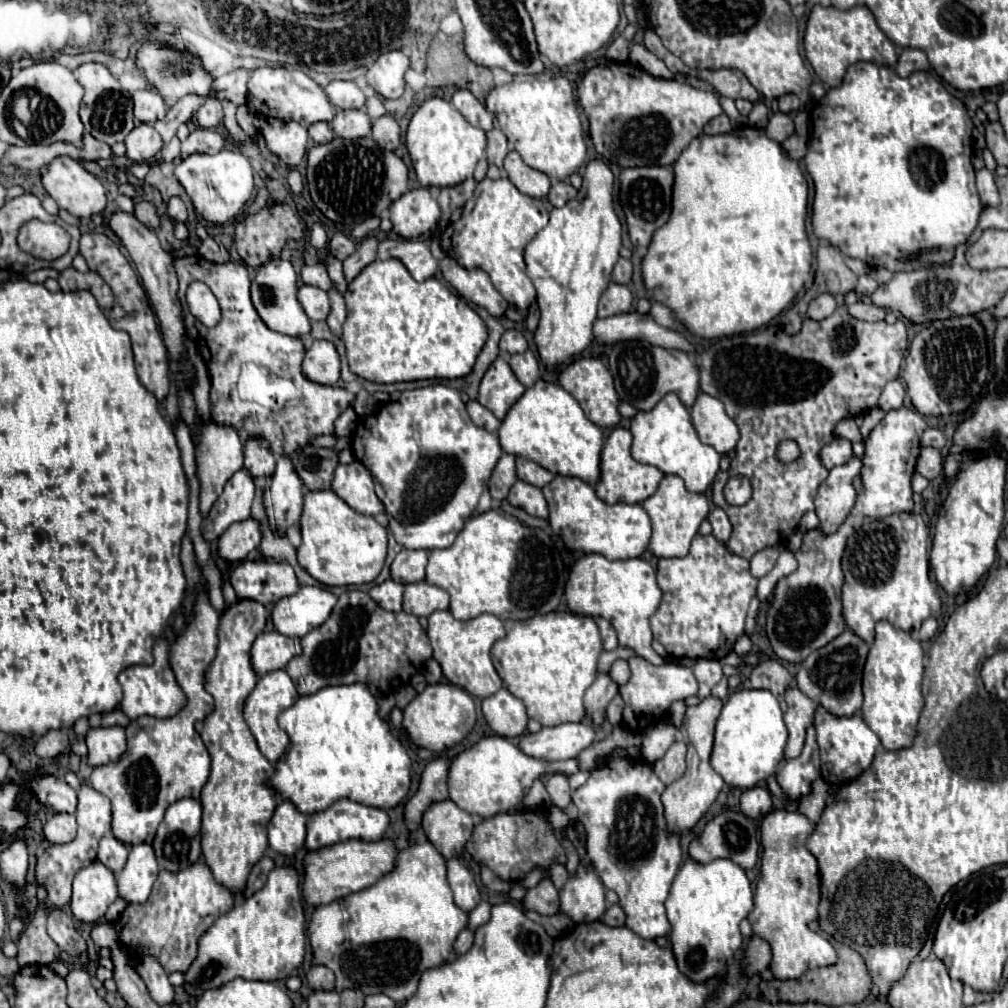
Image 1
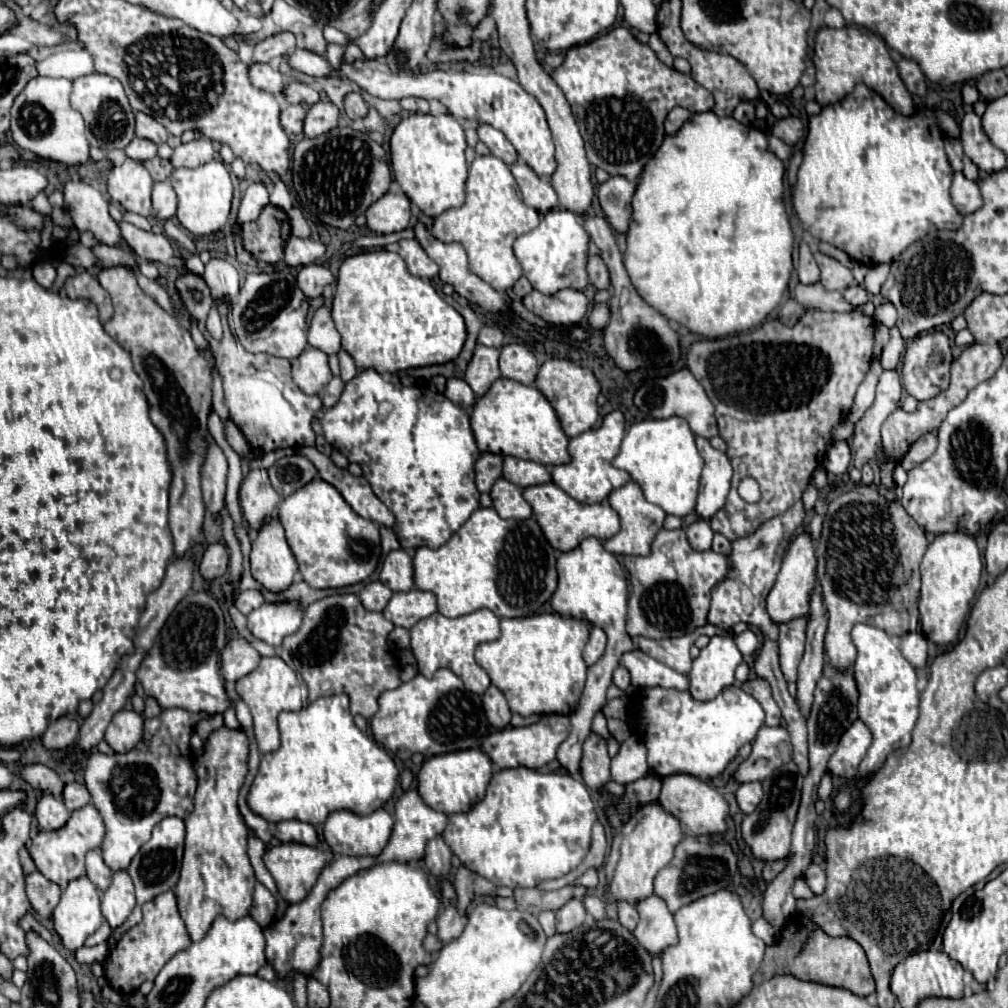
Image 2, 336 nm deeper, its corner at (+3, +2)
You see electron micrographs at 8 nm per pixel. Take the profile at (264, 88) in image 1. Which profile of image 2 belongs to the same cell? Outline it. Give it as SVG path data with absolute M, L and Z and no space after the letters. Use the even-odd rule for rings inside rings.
M252 64L248 68L248 72L250 72L250 82L256 88L266 90L266 92L270 92L274 96L282 96L286 80L284 80L284 76L278 70L270 68L268 64Z

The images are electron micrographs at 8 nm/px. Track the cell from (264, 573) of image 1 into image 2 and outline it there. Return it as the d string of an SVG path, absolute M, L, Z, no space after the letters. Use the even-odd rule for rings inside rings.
M246 590L246 592L240 592L238 598L236 598L236 608L246 616L250 614L252 610L256 610L258 606L264 604L264 598L258 590Z

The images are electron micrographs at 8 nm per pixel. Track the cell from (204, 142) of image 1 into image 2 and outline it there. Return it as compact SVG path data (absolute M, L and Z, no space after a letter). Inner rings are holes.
M198 138L198 140L192 140L188 144L180 144L170 162L174 168L198 168L202 164L206 164L208 160L212 160L216 154L214 154L214 146L208 138Z

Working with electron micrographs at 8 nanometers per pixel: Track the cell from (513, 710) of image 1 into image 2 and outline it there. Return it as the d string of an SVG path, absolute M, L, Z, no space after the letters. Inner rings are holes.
M490 686L484 696L482 696L482 704L484 704L484 712L486 712L486 718L488 722L494 726L494 728L506 728L510 724L510 708L508 708L508 702L504 698L504 694L496 688L496 686Z

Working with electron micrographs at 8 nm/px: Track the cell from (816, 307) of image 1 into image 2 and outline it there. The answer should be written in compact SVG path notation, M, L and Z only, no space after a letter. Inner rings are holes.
M806 242L800 244L800 264L798 264L798 276L802 284L814 284L820 280L820 270L818 264L812 258L812 252Z

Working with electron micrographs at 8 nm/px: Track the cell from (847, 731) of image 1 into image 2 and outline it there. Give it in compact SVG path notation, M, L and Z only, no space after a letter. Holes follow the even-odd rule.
M856 720L840 738L836 752L828 760L828 770L834 776L844 780L852 778L858 772L860 760L866 756L866 750L872 744L872 734L862 720Z

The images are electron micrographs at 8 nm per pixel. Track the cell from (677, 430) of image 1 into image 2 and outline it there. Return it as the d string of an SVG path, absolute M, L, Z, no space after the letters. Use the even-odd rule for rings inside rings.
M672 416L666 420L644 420L632 424L622 440L620 454L614 458L612 466L626 470L630 478L642 488L644 498L660 506L666 514L684 518L686 514L694 512L704 460L696 450L692 430L682 418Z

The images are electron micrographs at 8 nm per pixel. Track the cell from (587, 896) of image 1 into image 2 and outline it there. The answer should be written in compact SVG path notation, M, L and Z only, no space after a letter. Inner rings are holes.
M572 898L556 912L556 930L562 934L572 932L584 922L584 918L586 918L586 910L584 910L582 900Z

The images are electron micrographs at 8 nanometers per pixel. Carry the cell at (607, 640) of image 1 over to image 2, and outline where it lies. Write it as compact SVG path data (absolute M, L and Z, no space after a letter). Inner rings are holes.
M594 626L590 630L590 640L584 648L584 662L588 666L592 666L594 662L598 662L598 658L604 654L604 650L606 650L606 634L604 634L602 628Z

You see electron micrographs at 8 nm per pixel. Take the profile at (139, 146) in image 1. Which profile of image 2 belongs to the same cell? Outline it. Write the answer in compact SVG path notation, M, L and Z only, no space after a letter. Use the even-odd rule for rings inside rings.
M130 158L122 166L112 168L108 176L108 194L112 200L120 202L124 210L136 212L140 216L150 216L152 186L154 182L148 170Z

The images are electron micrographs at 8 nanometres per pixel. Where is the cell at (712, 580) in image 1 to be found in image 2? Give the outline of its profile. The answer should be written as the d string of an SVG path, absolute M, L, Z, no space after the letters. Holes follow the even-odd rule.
M682 528L678 530L660 530L652 542L652 550L648 556L624 556L624 566L630 574L632 592L628 598L628 618L626 630L630 636L646 636L646 638L670 638L690 634L694 628L706 624L708 608L710 608L710 590L716 582L726 578L730 560L712 550L694 552L686 540Z

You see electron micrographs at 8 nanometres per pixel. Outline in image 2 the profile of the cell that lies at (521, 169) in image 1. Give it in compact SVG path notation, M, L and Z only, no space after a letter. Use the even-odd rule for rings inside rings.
M516 162L510 166L516 182L518 182L518 188L522 192L522 198L524 202L538 210L540 214L546 214L550 210L556 208L558 204L558 196L554 192L554 188L550 186L548 180L542 180L540 176L536 176L536 172L524 164L524 162Z

